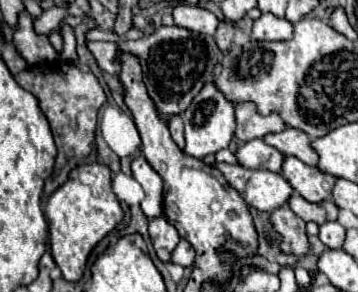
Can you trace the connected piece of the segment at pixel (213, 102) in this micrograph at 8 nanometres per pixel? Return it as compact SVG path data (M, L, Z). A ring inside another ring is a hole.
M213 82L203 86L203 90L193 98L191 106L181 114L181 118L185 124L185 148L183 148L183 152L187 156L199 158L199 160L227 148L233 134L235 134L233 104L229 100L225 100L225 96L213 86Z

